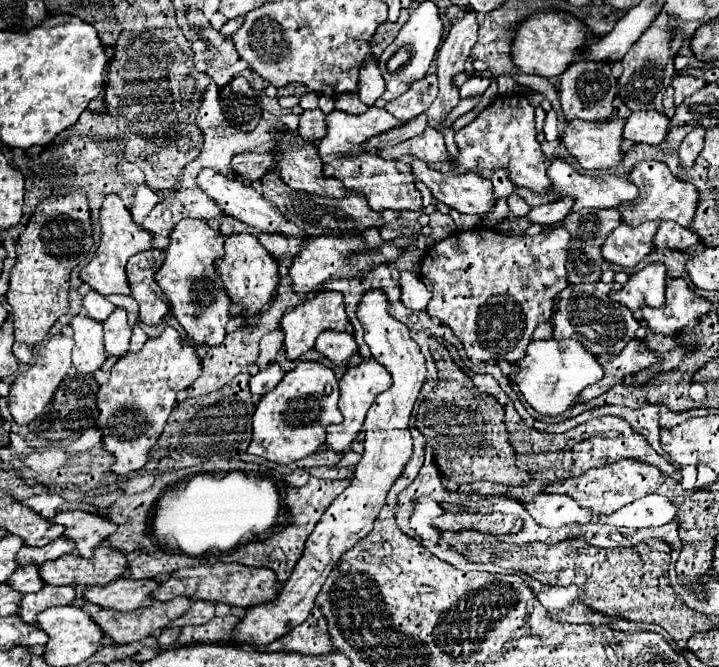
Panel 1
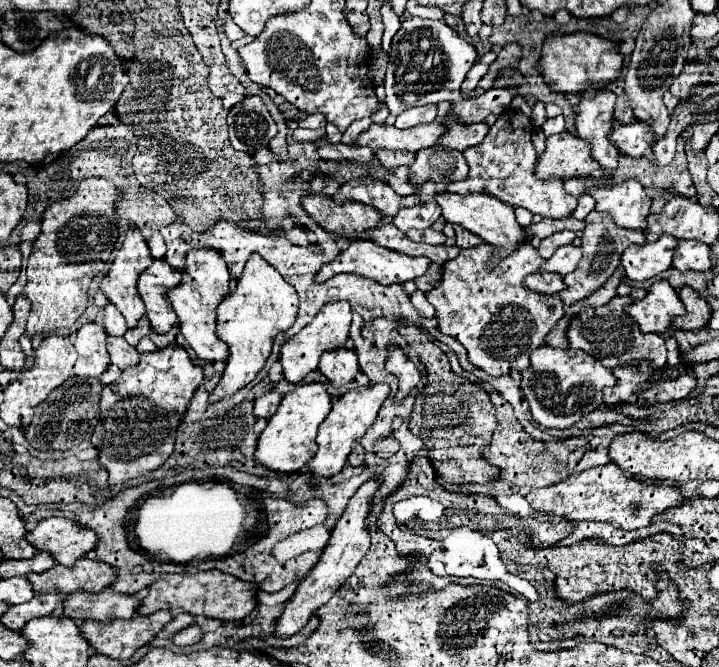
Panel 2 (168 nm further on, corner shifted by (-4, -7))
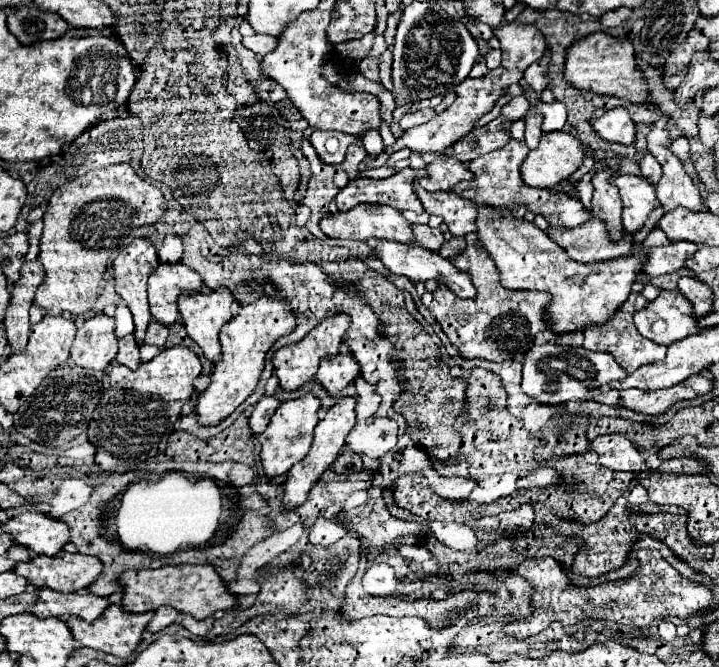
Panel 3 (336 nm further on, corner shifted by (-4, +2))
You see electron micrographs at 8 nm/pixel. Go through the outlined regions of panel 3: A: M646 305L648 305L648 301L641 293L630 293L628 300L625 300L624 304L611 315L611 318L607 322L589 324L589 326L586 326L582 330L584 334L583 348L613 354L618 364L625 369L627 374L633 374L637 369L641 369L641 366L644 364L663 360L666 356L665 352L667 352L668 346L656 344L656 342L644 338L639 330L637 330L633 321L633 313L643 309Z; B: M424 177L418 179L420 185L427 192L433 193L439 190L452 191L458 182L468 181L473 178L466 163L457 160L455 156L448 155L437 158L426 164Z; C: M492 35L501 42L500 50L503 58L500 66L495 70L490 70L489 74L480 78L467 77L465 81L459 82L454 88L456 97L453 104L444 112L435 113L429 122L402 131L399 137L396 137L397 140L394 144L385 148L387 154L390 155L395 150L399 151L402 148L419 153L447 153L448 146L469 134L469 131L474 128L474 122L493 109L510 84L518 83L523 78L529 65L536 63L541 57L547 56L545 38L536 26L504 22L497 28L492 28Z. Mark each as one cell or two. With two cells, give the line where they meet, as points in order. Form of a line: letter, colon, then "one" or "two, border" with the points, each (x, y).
A: one
B: one
C: one

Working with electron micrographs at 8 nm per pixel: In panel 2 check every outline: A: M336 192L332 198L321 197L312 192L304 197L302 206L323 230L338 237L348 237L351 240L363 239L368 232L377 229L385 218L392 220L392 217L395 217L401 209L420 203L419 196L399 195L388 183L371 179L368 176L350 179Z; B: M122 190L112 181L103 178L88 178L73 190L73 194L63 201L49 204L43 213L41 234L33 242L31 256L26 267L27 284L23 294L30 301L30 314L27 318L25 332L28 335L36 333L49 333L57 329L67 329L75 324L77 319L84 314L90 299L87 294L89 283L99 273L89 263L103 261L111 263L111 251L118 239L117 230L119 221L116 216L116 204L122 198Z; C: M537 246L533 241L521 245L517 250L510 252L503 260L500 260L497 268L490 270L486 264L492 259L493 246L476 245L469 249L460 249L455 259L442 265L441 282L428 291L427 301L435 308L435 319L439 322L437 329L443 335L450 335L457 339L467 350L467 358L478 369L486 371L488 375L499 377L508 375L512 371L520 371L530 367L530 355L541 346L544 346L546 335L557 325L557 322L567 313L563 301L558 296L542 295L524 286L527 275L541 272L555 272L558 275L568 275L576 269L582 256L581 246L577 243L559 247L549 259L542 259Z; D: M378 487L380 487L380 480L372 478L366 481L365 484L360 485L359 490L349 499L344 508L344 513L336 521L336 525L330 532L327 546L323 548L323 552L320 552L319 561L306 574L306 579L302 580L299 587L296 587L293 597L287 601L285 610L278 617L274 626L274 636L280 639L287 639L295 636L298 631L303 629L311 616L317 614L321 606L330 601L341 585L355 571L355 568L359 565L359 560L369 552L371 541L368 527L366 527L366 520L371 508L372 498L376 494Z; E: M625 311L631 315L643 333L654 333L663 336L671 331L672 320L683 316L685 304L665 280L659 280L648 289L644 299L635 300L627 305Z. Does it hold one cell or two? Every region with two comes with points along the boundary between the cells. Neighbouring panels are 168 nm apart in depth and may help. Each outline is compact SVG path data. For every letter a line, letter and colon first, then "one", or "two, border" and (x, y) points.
A: two, border (332, 198), (336, 203), (354, 200), (369, 204), (385, 217)
B: one
C: one
D: one
E: one

